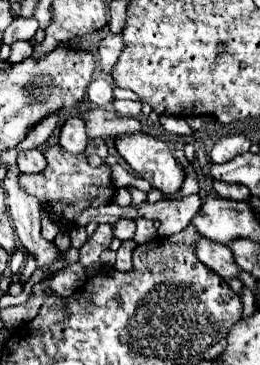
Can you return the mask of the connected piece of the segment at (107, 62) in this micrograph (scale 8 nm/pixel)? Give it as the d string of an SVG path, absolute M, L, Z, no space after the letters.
M107 34L101 40L101 46L99 46L99 68L101 68L103 74L111 74L111 70L117 64L121 52L123 52L123 40L121 40L121 36Z

